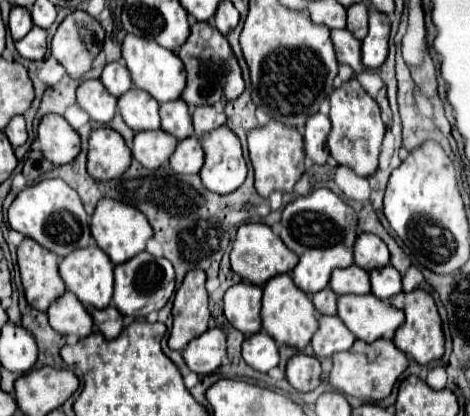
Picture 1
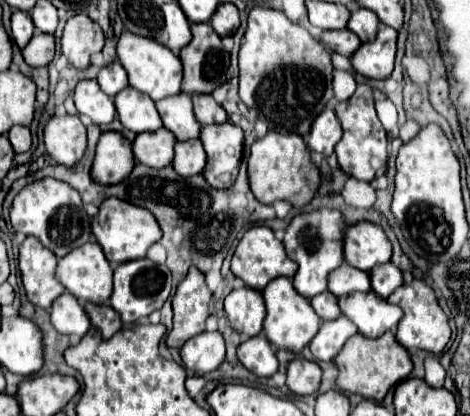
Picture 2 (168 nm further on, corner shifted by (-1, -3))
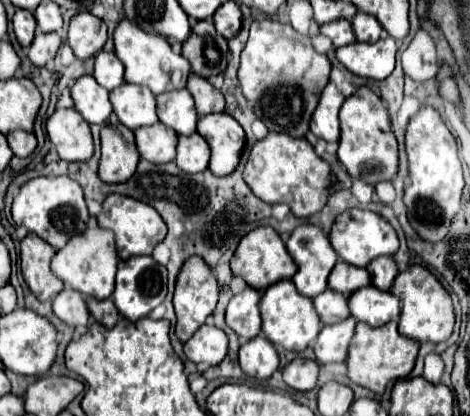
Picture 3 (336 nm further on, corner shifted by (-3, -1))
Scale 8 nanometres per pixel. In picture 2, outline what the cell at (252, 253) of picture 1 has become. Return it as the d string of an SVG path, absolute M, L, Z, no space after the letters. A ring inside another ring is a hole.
M253 226L253 228L249 228L243 234L241 242L237 244L235 254L233 254L233 260L231 260L231 270L249 288L263 290L273 278L279 278L279 276L291 278L297 272L297 264L287 258L285 248L283 248L283 242L273 236L273 230L271 228L267 228L267 226Z

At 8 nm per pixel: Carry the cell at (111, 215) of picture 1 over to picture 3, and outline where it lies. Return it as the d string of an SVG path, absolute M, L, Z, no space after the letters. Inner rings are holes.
M111 194L105 198L103 212L97 216L97 220L99 220L101 228L115 232L117 252L119 252L119 258L123 258L123 260L131 258L131 256L139 256L139 254L151 254L153 248L167 234L167 226L163 222L163 218L159 218L157 210L153 210L151 206L147 206L135 198L127 198L121 194Z

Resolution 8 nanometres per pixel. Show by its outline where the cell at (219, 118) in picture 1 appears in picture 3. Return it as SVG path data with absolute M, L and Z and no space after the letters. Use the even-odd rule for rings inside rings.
M191 72L189 80L187 80L187 90L191 92L191 96L195 100L195 108L197 108L199 116L225 110L223 94L217 88L213 88L207 78L199 78L197 74Z

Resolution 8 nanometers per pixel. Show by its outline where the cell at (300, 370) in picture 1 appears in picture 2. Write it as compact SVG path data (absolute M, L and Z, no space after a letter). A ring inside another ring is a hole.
M295 358L287 366L287 386L295 394L313 394L321 384L321 374L317 362Z

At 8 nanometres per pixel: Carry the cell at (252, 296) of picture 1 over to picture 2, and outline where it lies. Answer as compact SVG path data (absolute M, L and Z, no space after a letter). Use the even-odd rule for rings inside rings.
M249 286L233 290L225 298L225 314L231 328L239 332L241 338L257 336L263 330L265 320L265 304L261 292Z

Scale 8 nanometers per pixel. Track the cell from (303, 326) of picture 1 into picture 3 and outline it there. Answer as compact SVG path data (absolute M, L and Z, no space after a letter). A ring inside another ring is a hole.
M281 280L269 286L259 302L261 318L263 318L263 334L275 347L293 351L303 352L321 332L321 320L315 314L313 300L307 296L301 296L291 280Z

